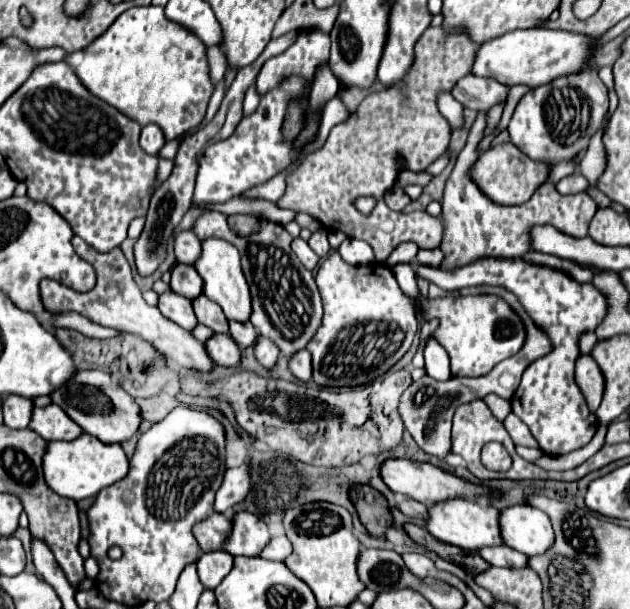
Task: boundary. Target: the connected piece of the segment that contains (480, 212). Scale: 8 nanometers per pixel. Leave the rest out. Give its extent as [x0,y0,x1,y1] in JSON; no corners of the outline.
[440,112,597,268]

